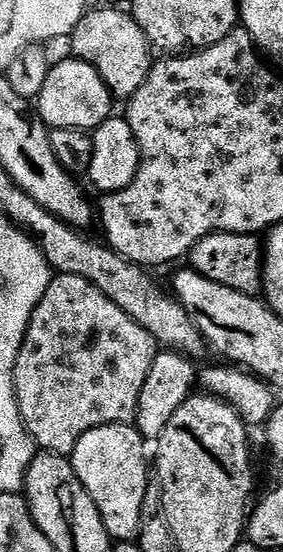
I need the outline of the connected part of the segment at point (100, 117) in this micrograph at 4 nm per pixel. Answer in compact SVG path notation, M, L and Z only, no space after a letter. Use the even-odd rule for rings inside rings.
M72 55L66 57L66 61L61 61L58 65L56 62L56 64L50 68L47 81L35 98L37 116L40 117L50 129L83 129L92 131L99 128L108 117L114 116L115 109L113 109L113 104L115 104L115 98L112 91L107 87L107 83L103 83L99 71L95 71L95 67L91 67L91 63L78 61L77 58Z

